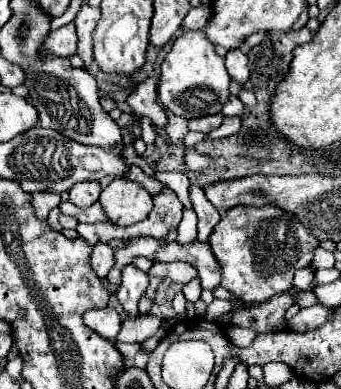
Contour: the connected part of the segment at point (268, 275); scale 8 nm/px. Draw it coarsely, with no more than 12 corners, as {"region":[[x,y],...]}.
{"region":[[234,207],[208,243],[222,287],[262,303],[320,241],[280,207]]}

